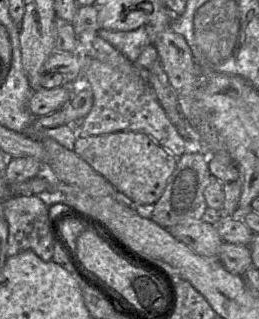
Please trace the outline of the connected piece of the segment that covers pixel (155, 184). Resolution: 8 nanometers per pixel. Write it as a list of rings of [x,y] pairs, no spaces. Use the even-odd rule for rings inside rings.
[[[121,131],[98,136],[77,136],[73,151],[101,174],[136,207],[150,208],[162,195],[177,158],[141,132]]]

